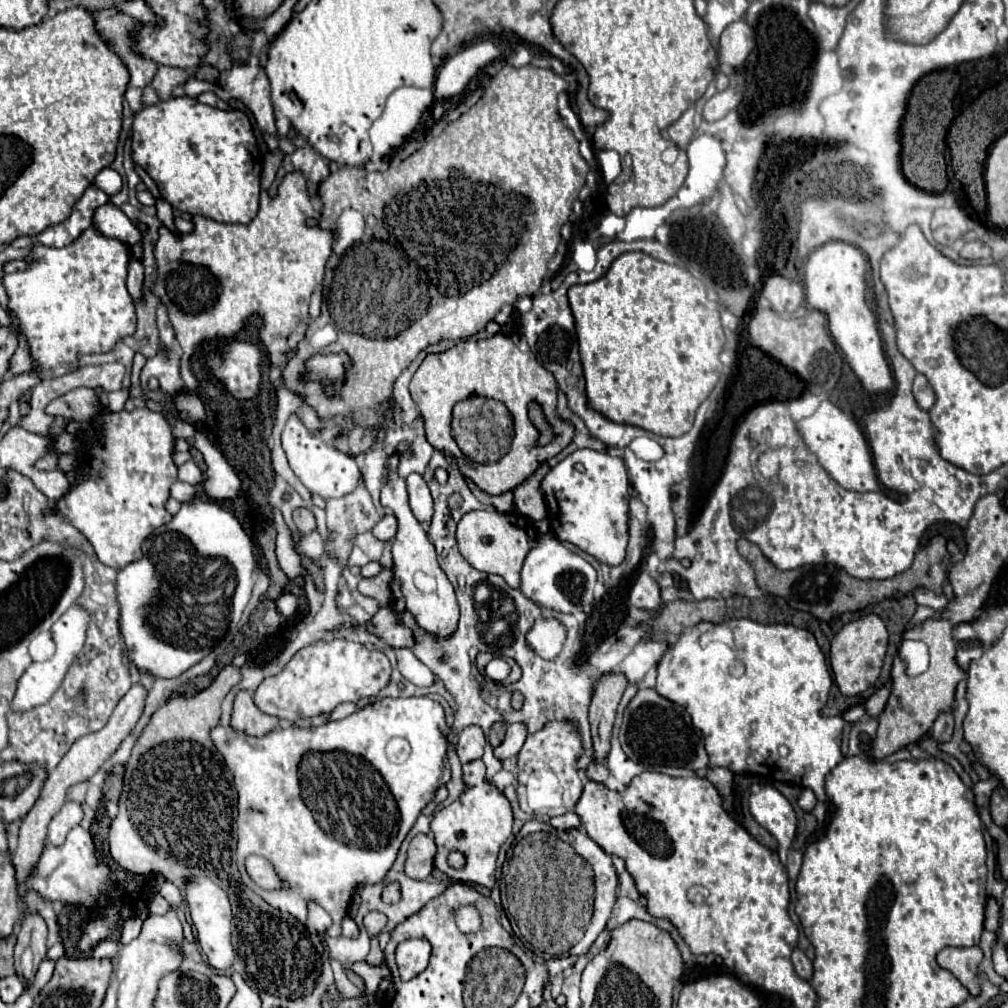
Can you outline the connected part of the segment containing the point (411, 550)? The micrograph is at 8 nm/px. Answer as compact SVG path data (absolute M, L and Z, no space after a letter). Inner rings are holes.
M391 470L387 484L381 490L381 504L385 508L389 508L395 514L395 518L399 520L399 530L391 542L393 544L393 562L395 562L393 582L391 582L393 608L399 614L405 610L413 612L421 628L425 628L431 634L447 636L455 630L455 622L459 620L459 606L455 600L455 592L453 592L449 578L439 568L435 546L429 542L423 524L413 516L407 498L409 496L407 496L405 478L397 476L397 472ZM397 592L399 592L399 598L397 598Z

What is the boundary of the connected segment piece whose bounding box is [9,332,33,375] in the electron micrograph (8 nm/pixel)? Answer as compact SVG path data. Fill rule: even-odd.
M23 333L18 334L18 347L10 360L9 372L13 375L28 372L32 368L29 346Z

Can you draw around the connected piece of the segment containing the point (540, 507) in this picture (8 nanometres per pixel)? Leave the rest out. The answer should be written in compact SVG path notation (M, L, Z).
M543 464L531 478L527 478L523 484L519 484L513 490L515 510L521 512L523 516L529 516L531 520L547 518L547 506L545 506L545 498L541 492L541 482L549 470L551 470L549 464Z

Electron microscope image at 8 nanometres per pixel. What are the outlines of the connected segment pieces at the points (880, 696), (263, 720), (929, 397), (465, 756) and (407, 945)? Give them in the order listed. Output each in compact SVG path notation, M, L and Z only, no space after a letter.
M883 686L879 688L875 694L871 694L871 698L865 702L865 712L867 716L879 716L881 710L885 708L885 702L889 698L889 690Z
M241 690L235 696L231 726L235 730L243 730L245 734L251 734L251 736L263 736L279 726L279 718L261 712L253 702L253 694L247 690Z
M917 374L917 376L915 376L913 396L915 396L917 404L919 404L923 410L931 410L931 406L935 404L935 392L933 392L933 388L929 386L929 380L927 380L923 374Z
M467 726L457 740L457 756L461 762L471 762L483 756L485 736L479 726Z
M405 940L397 946L395 956L397 956L399 974L403 980L407 980L427 968L427 958L431 956L431 946L427 946L427 940Z

